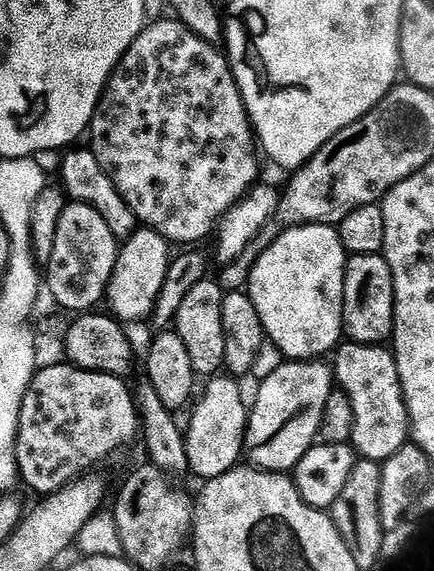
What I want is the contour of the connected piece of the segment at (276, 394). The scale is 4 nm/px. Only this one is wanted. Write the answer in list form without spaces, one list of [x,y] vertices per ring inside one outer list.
[[[287,360],[259,385],[247,418],[245,456],[265,472],[290,473],[319,440],[325,406],[337,381],[330,363],[318,360]]]

